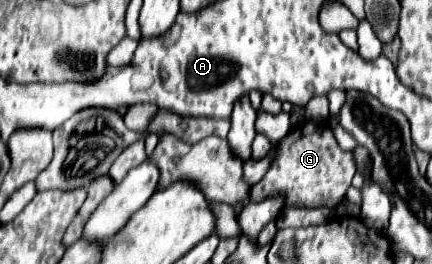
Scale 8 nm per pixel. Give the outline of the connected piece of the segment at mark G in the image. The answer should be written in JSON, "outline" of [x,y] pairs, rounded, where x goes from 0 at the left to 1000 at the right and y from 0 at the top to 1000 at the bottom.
{"outline":[[[699,462],[699,470],[685,470],[653,523],[616,667],[593,705],[583,705],[579,750],[593,765],[606,765],[611,750],[620,750],[639,727],[657,727],[662,780],[773,788],[773,780],[782,780],[787,750],[796,750],[819,659],[824,659],[819,583],[787,568],[764,477]]]}

